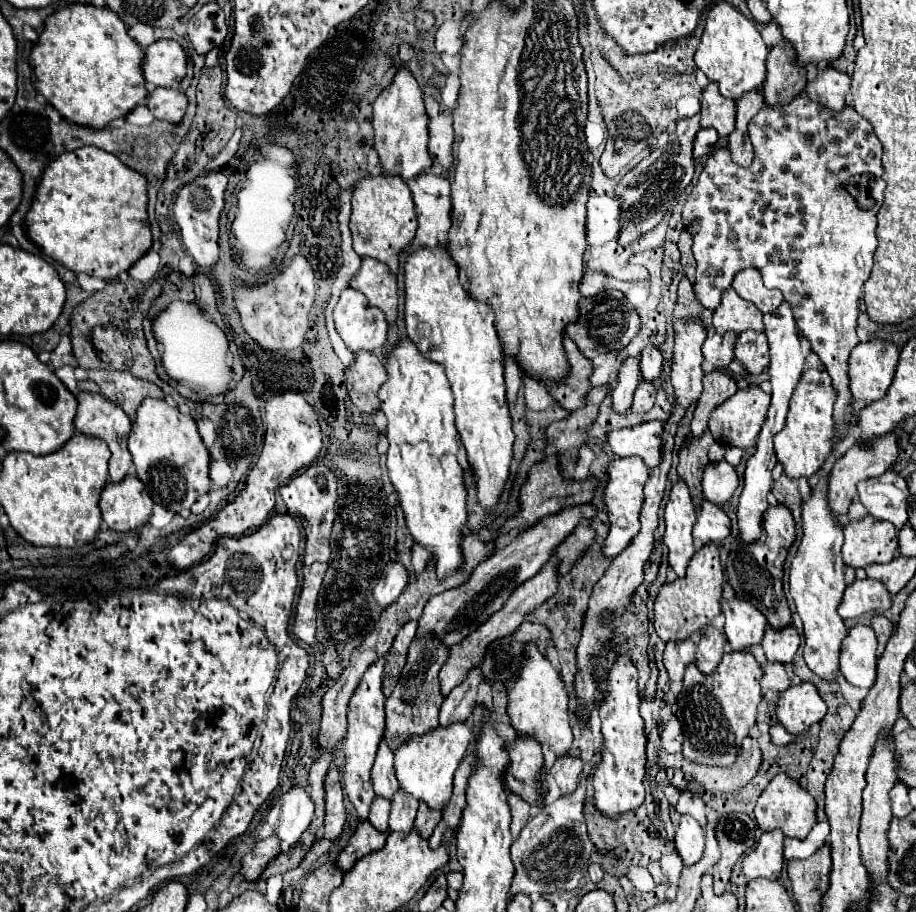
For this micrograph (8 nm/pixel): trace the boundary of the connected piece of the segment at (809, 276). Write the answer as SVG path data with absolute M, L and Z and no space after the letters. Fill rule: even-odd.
M799 94L783 106L763 106L749 122L749 138L755 148L755 158L749 168L741 168L731 160L729 148L719 148L709 154L697 184L693 186L683 206L683 226L693 236L693 254L697 260L697 278L693 284L697 302L703 308L717 308L721 292L731 286L739 268L753 266L763 272L767 288L779 288L785 300L793 306L797 326L809 338L813 352L825 364L833 388L837 390L835 402L835 428L837 434L843 424L845 406L853 402L849 392L847 360L849 352L859 342L855 328L859 316L859 300L863 284L873 268L873 252L877 248L877 212L881 208L885 180L881 178L881 142L871 124L857 114L853 106L833 112L819 102ZM869 174L873 182L875 206L863 210L849 194L847 186L853 176Z

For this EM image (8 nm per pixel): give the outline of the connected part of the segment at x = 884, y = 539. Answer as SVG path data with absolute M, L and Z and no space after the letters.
M871 514L847 522L843 536L843 562L853 568L889 562L897 552L897 528L885 520L873 518Z

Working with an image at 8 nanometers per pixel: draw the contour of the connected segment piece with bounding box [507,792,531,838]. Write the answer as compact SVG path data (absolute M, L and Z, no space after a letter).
M509 792L509 796L507 796L507 804L511 808L511 834L513 834L513 838L517 838L519 832L521 832L521 828L529 820L531 806L521 796L517 796L513 792Z

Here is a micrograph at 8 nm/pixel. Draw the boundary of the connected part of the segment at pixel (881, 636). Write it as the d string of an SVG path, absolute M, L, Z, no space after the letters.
M875 614L875 616L871 618L871 626L873 626L875 634L877 634L877 640L879 640L877 654L881 656L881 652L883 652L883 648L885 648L887 640L889 640L889 636L893 634L893 622L891 622L889 618L885 618L883 614Z

